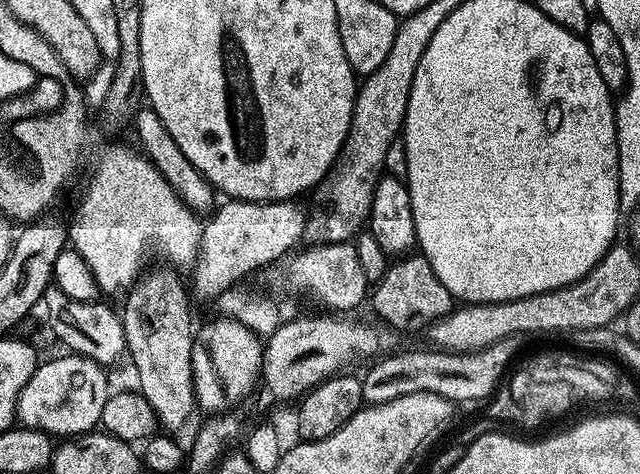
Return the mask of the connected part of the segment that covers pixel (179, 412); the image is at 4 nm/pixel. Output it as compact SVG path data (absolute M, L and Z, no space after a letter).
M161 272L149 279L147 279L146 281L146 278L143 280L143 281L140 281L127 295L126 295L126 298L127 301L124 302L123 304L123 308L121 307L121 319L123 321L123 329L125 330L125 342L127 343L127 351L126 351L126 355L129 357L129 360L130 360L130 356L131 356L131 364L133 367L135 367L135 376L137 379L139 379L139 385L137 385L137 388L138 388L138 391L140 393L143 394L144 398L148 400L149 402L149 406L152 407L152 410L155 412L155 419L157 421L157 424L158 424L158 427L160 429L162 429L162 431L164 433L167 433L167 434L179 434L179 433L175 433L175 432L179 432L182 430L183 427L186 426L187 423L190 422L191 420L191 415L194 414L194 412L197 412L197 403L196 403L196 399L195 399L195 390L194 390L194 376L193 376L193 362L191 361L191 351L193 350L193 346L194 346L194 340L195 340L195 337L193 335L193 328L191 330L191 300L192 300L192 297L189 295L189 292L188 292L188 296L187 297L187 292L185 289L183 289L183 286L182 284L169 272Z

